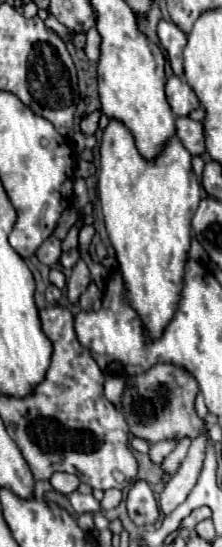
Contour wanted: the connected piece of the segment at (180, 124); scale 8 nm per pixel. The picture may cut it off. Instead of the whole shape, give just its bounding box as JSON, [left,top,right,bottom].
[176,117,206,155]

